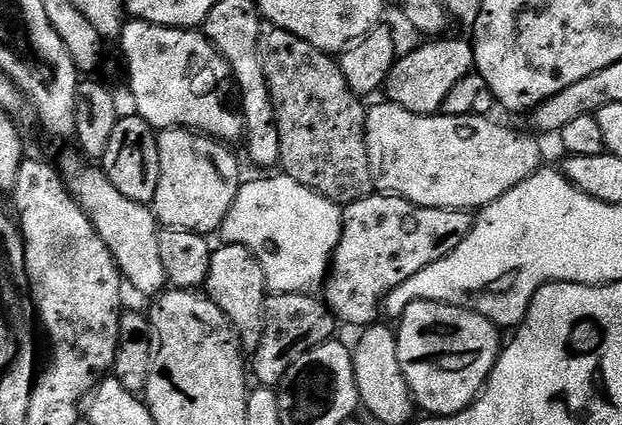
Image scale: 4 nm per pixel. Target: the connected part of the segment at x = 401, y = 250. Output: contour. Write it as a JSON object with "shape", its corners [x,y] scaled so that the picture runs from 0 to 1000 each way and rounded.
{"shape":[[[619,449],[603,452],[593,464],[569,473],[550,492],[550,551],[547,572],[531,616],[531,638],[521,664],[521,715],[545,758],[558,755],[574,769],[593,769],[609,753],[608,727],[616,725],[627,687],[643,666],[662,656],[669,638],[682,638],[698,614],[714,609],[759,544],[762,511],[748,492],[696,492],[664,482],[656,468],[629,459]]]}

